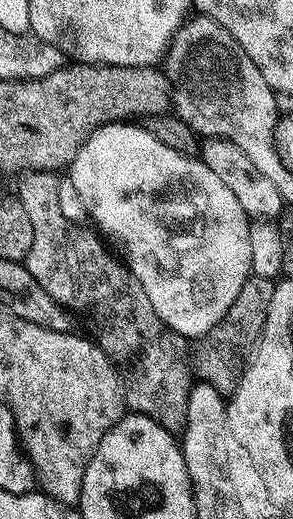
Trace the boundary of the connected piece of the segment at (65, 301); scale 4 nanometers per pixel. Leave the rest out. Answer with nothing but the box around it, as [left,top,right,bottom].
[18,171,277,433]

